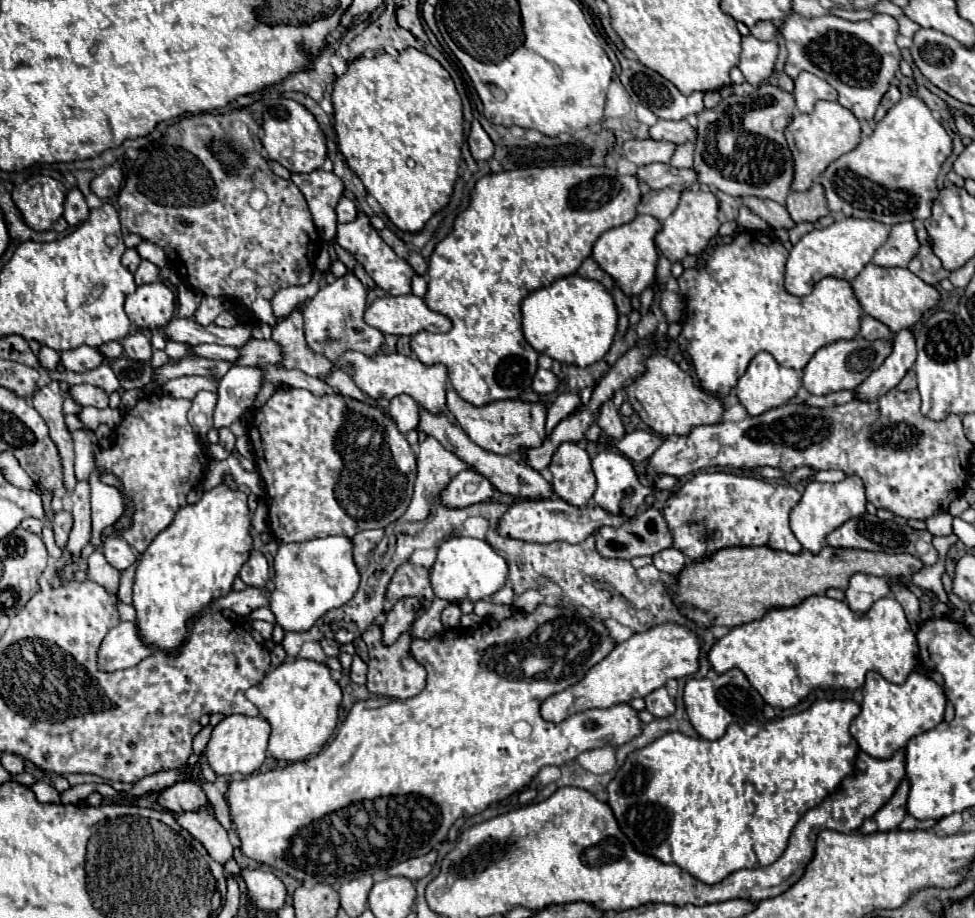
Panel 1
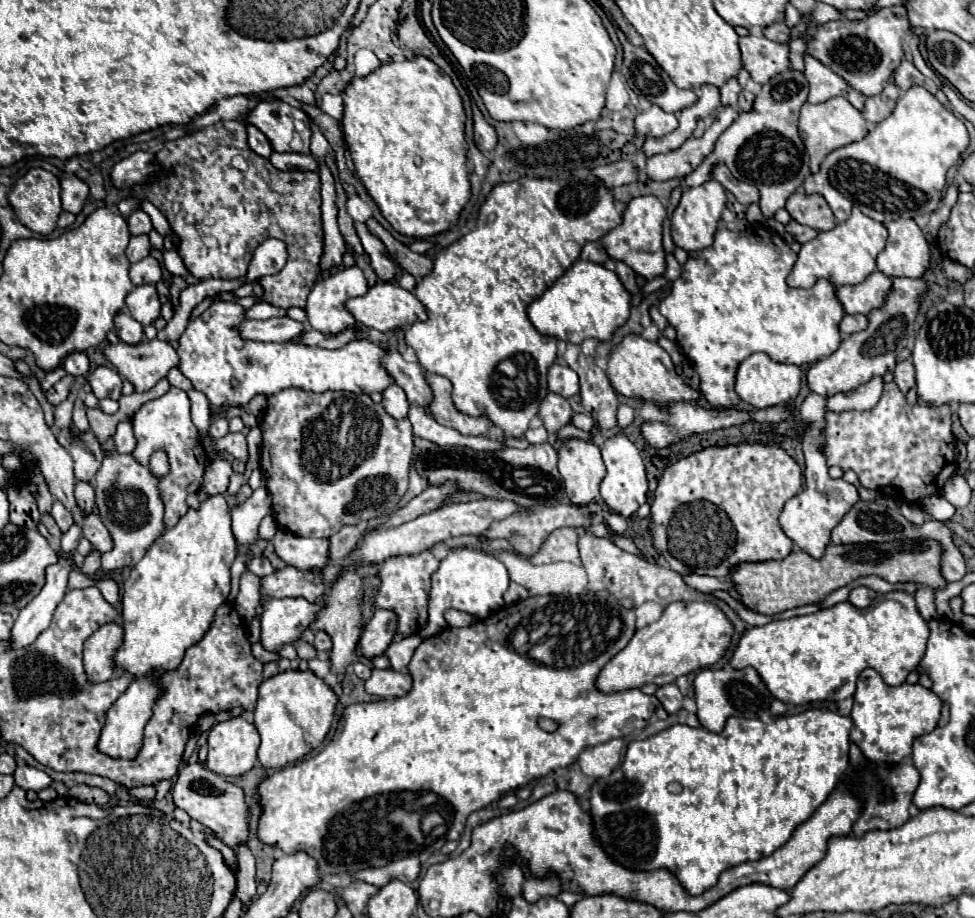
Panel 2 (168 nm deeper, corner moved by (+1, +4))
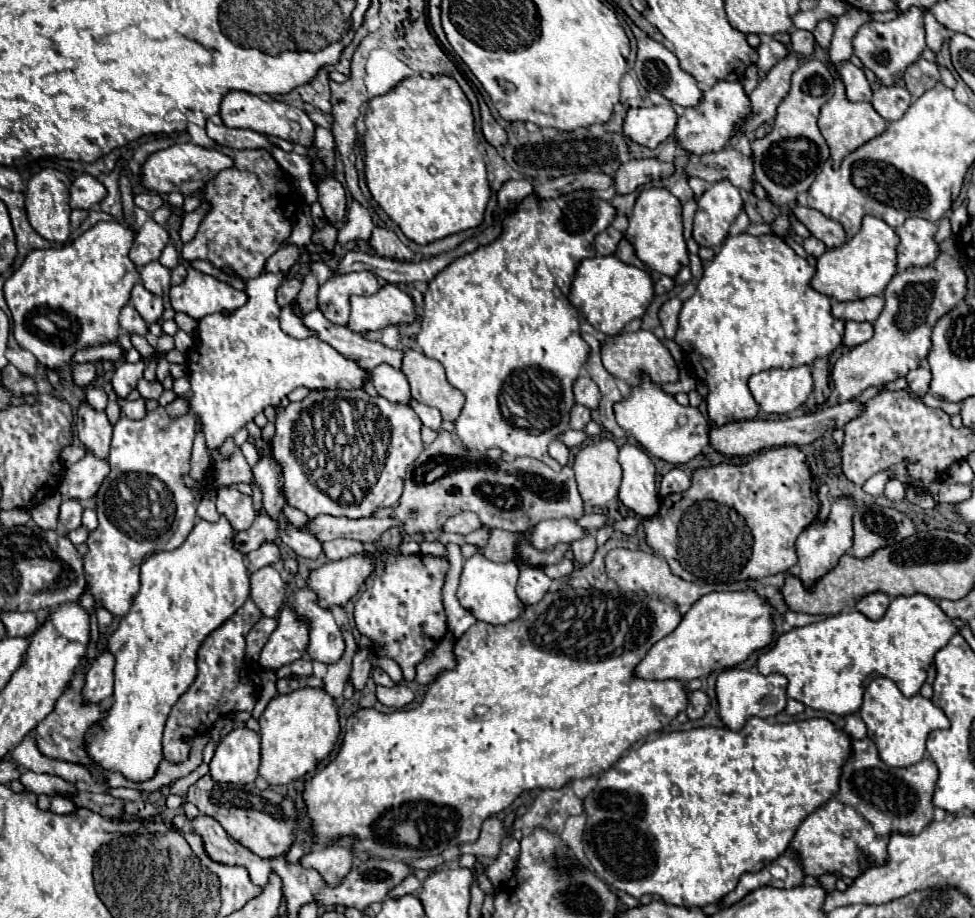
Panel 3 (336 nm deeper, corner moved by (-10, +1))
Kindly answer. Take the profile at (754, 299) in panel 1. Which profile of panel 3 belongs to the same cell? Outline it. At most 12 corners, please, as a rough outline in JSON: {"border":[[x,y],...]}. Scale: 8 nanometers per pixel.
{"border":[[777,234],[727,236],[675,342],[709,418],[751,420],[753,372],[843,342],[813,266]]}

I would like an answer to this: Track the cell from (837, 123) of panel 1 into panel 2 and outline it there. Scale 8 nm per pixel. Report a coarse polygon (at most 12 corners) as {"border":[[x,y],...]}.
{"border":[[848,99],[804,103],[800,137],[816,173],[828,153],[866,137]]}

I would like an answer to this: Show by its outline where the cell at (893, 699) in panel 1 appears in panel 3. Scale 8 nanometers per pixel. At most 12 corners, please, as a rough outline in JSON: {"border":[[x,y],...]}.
{"border":[[883,676],[859,714],[881,760],[905,768],[925,758],[929,732],[949,728],[939,706],[907,698]]}

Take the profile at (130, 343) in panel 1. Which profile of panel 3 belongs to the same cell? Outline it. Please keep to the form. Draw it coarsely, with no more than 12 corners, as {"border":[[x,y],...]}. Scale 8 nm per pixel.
{"border":[[127,304],[119,324],[129,334],[145,336],[147,324],[139,312]]}

